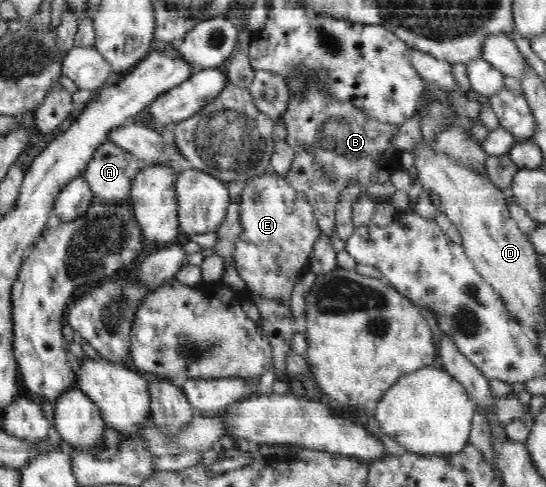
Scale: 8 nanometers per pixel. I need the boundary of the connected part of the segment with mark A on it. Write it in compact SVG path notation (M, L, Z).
M106 141L98 146L82 175L96 199L122 202L144 164L133 153Z

